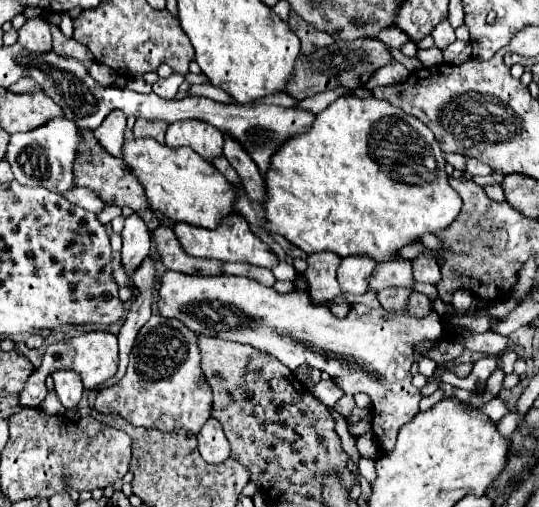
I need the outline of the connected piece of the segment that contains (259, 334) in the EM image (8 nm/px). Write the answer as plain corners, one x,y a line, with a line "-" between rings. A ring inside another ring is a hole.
165,271
159,287
159,313
183,321
195,333
261,349
289,369
299,365
317,367
329,373
345,393
367,393
373,405
371,425
379,449
391,453
399,427
419,411
421,401
421,391
411,383
411,365
415,361
411,345
443,331
437,313
425,319
403,315
409,293
411,289
405,287
387,287
379,291
381,311
353,305
349,315
339,319
329,307
311,305
303,275
297,275
291,293
279,295
273,287
263,287
249,277
187,277
185,273

